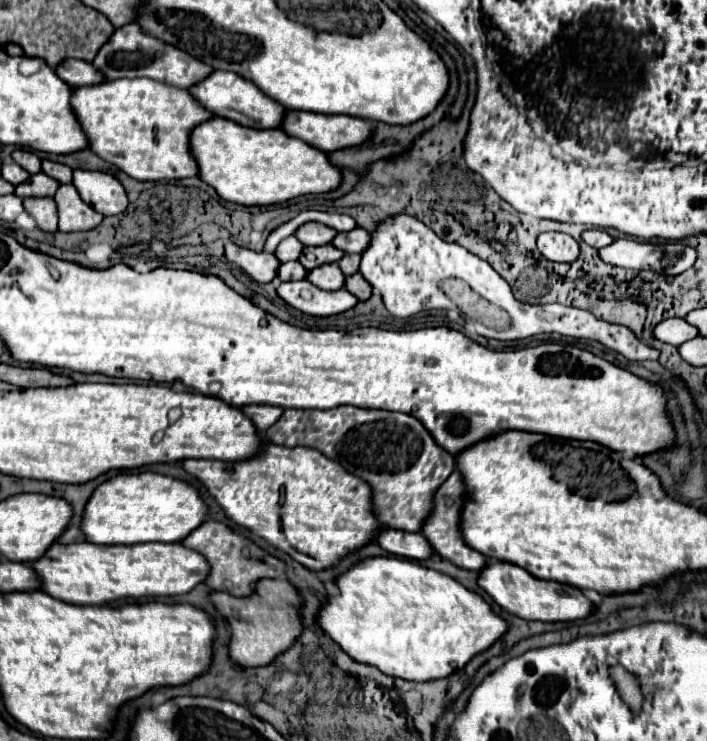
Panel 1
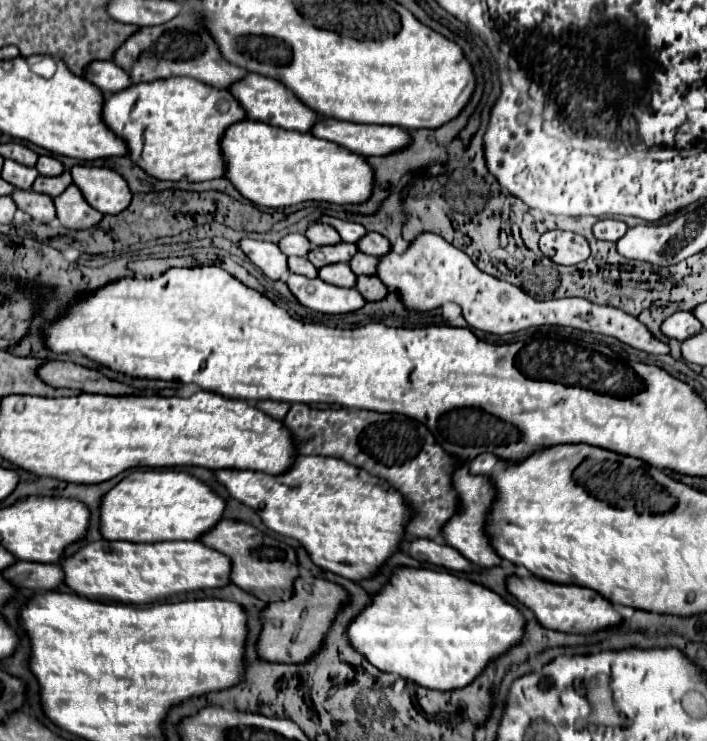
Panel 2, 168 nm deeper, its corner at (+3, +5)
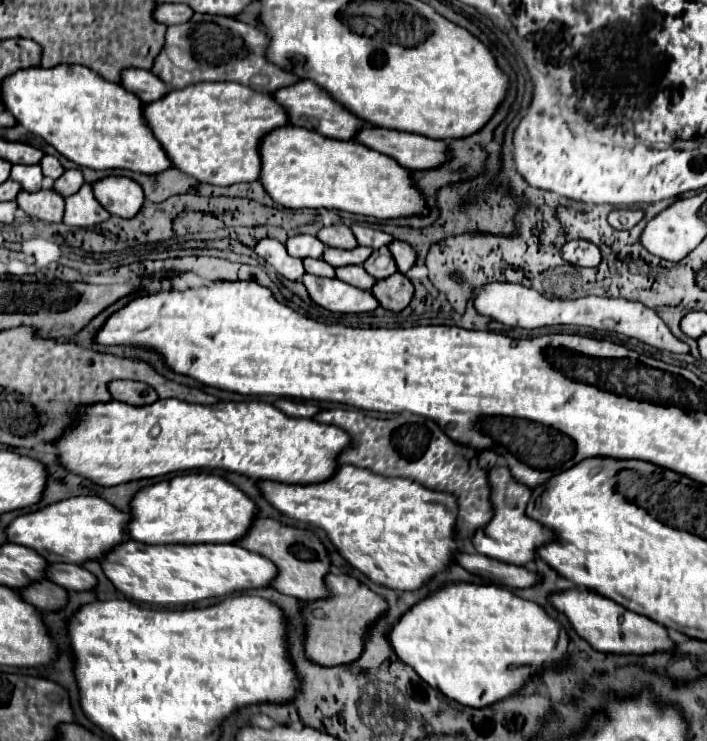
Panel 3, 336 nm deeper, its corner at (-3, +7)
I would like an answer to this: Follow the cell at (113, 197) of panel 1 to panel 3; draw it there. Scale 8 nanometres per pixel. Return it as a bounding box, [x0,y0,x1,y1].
[94,176,144,218]

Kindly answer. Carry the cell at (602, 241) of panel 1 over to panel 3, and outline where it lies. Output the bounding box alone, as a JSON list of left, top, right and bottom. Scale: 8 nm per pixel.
[608,208,644,230]

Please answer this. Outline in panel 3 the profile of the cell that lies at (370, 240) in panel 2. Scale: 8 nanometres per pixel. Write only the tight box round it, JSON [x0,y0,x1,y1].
[388,240,416,274]

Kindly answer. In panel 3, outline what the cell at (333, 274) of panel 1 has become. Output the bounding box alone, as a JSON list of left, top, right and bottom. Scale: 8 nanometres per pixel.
[336,266,376,290]

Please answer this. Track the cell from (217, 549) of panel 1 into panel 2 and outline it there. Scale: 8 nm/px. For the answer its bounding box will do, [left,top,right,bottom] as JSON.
[200,518,298,602]

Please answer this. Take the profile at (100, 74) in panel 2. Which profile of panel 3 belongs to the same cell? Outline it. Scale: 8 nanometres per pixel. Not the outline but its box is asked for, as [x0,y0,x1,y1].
[122,70,168,104]

